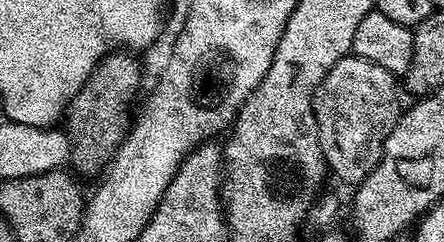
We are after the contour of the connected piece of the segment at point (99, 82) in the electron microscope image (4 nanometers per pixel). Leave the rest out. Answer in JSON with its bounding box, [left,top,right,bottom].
[66,51,142,174]

